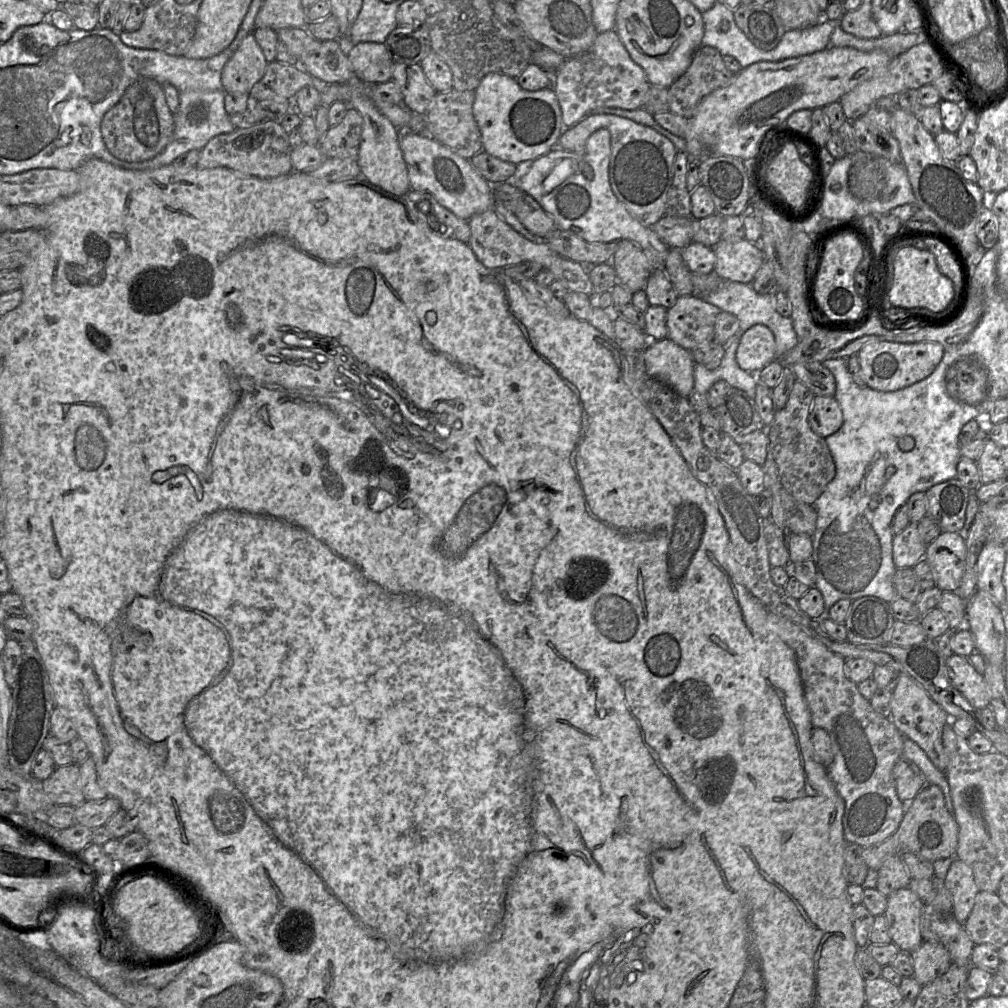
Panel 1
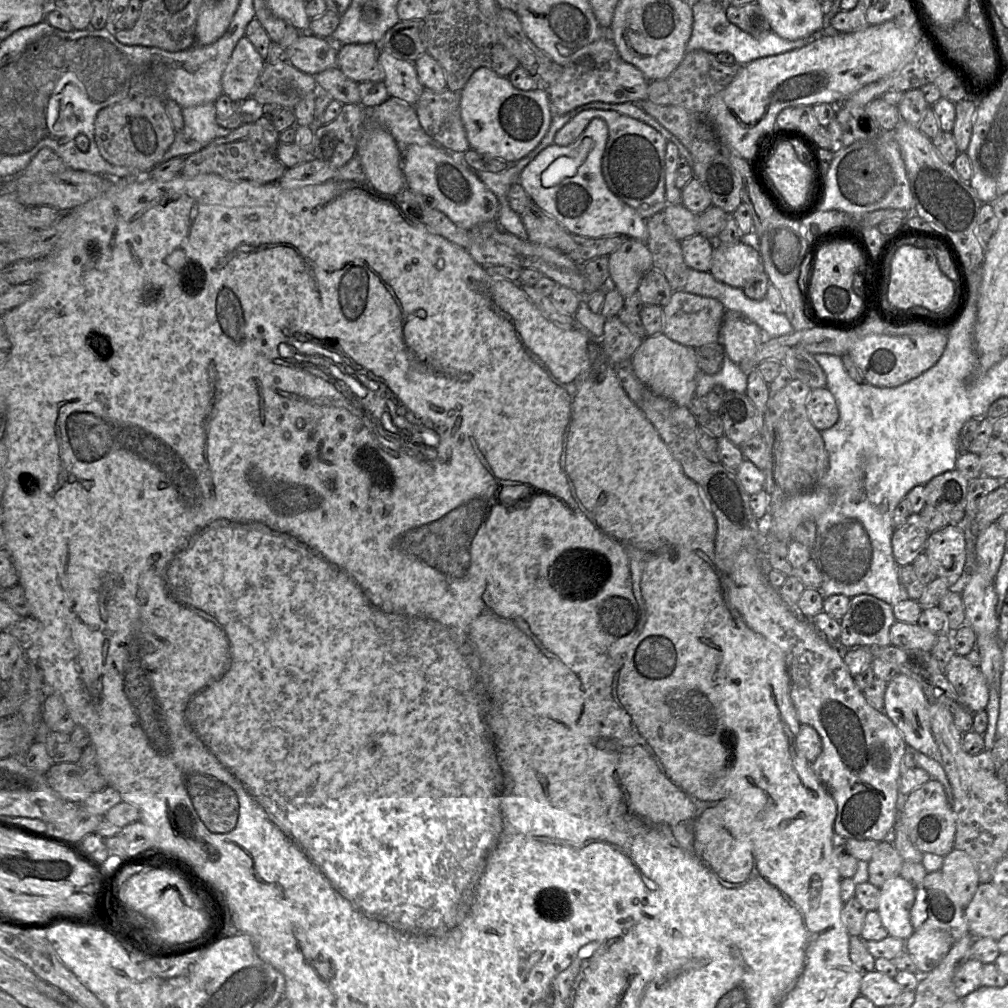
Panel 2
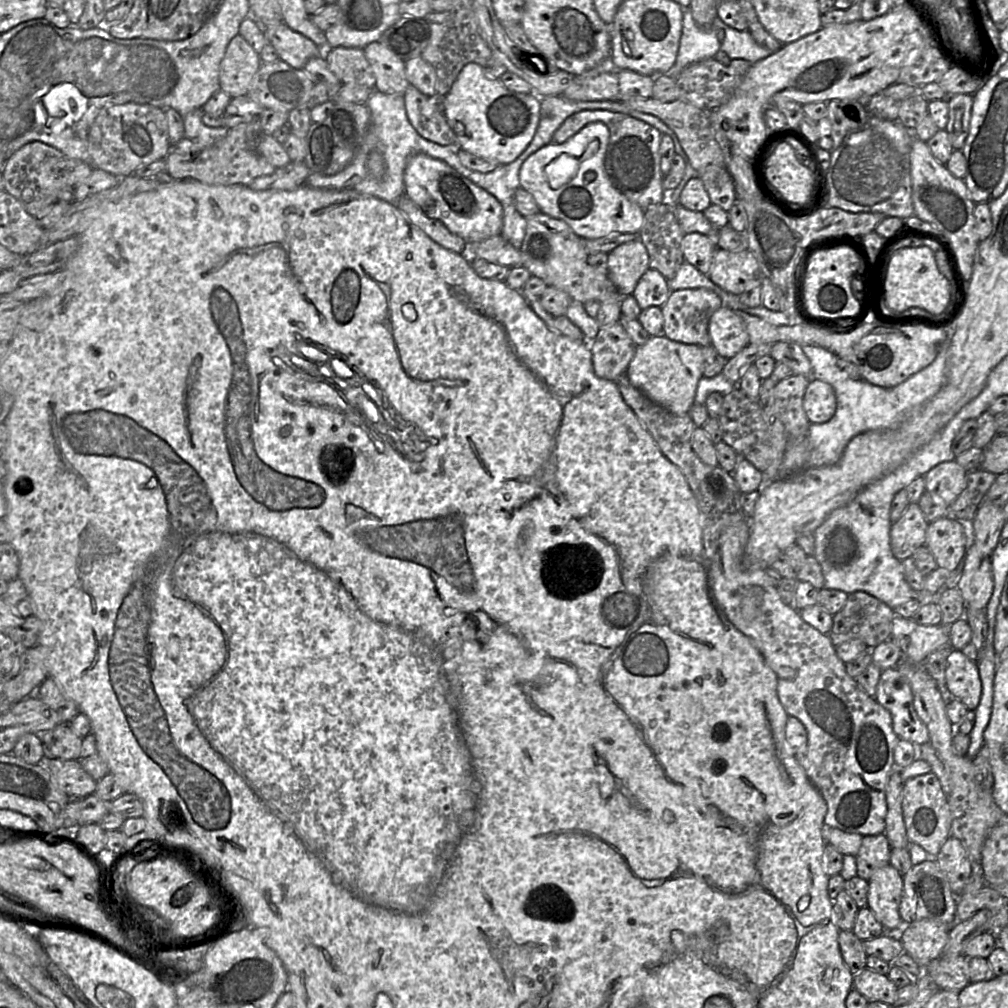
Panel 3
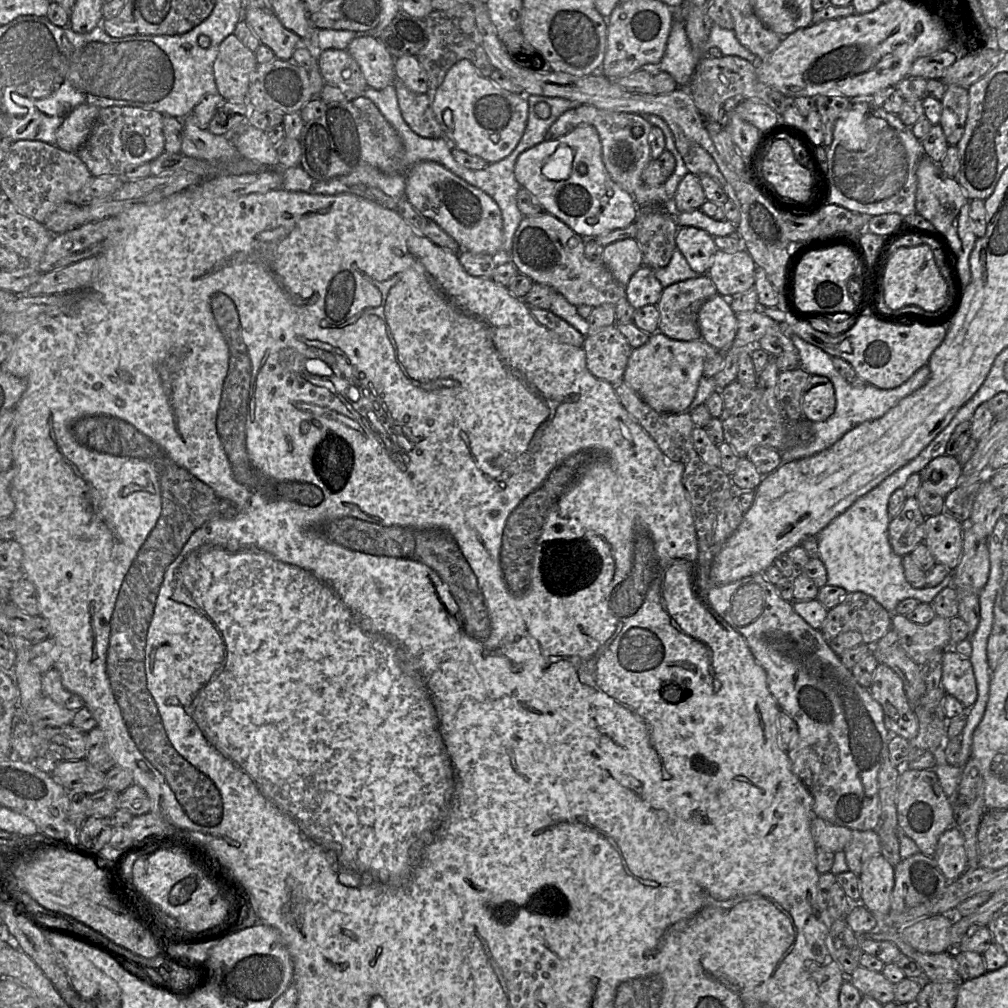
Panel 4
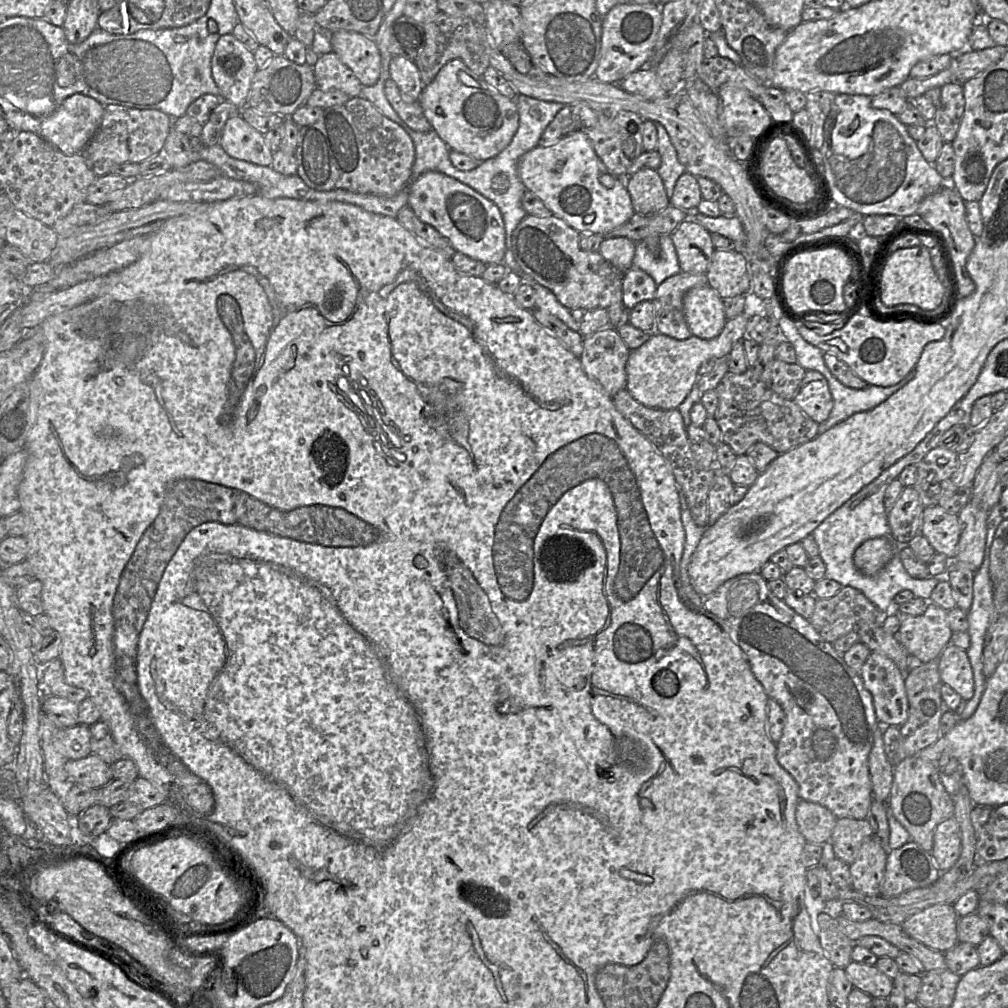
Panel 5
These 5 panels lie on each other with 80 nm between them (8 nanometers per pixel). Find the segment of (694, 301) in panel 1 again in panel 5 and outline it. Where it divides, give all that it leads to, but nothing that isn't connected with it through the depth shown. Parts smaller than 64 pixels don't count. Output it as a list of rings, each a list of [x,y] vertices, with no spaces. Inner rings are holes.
[[[679,272],[657,286],[652,300],[656,312],[655,331],[677,340],[692,336],[683,311],[683,297],[691,288],[708,285],[706,274]]]

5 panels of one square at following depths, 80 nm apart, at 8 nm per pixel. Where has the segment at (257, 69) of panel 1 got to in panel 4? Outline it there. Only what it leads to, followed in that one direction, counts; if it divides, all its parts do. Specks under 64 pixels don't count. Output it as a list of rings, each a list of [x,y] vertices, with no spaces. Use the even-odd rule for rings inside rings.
[[[233,34],[227,36],[220,44],[214,61],[213,72],[218,93],[225,101],[246,101],[250,80],[257,68],[255,53],[248,49]]]

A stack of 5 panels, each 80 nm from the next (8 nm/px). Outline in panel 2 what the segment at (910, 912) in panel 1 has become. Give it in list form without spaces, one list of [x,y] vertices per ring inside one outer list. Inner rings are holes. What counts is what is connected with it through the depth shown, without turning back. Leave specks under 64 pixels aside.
[[[899,875],[885,881],[879,890],[877,912],[885,929],[890,936],[906,941],[915,931],[910,919],[915,888]]]

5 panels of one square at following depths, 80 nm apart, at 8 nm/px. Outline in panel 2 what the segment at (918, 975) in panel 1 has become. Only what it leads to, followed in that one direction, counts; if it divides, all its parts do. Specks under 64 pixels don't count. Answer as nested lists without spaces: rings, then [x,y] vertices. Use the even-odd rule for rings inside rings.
[[[941,930],[914,931],[905,941],[905,951],[916,965],[919,976],[934,970],[949,952],[953,940]]]

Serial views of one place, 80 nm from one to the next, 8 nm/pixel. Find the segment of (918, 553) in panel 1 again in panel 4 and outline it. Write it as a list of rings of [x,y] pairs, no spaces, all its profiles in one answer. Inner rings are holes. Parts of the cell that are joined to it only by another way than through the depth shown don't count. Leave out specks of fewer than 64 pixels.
[[[908,497],[901,512],[889,522],[889,540],[897,555],[911,554],[924,541],[926,518],[917,498]]]

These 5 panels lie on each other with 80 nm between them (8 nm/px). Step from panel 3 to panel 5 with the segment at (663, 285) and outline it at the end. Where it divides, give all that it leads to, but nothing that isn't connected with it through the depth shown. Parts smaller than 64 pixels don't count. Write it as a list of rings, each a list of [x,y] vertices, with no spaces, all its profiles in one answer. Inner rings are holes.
[[[636,267],[624,273],[622,287],[622,304],[629,310],[642,301],[652,301],[657,289],[653,278]]]

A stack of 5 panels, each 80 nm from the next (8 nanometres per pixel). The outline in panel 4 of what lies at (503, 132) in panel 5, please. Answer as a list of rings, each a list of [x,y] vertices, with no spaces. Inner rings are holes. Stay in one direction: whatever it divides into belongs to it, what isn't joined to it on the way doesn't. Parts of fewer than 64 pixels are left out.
[[[460,60],[447,72],[443,83],[432,93],[432,108],[444,138],[451,145],[489,164],[512,153],[526,128],[529,95],[510,93],[484,77],[468,60]]]

